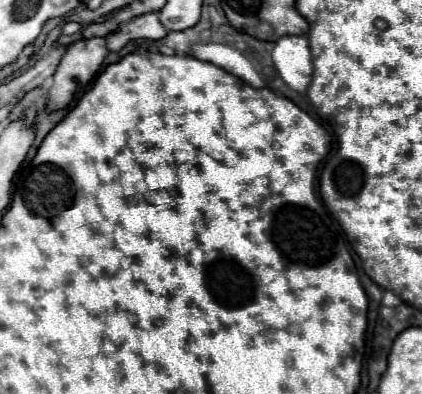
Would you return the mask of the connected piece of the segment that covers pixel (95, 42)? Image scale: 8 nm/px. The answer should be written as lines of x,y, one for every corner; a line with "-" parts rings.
103,36
95,38
81,38
65,48
65,54
53,74
53,84
49,90
49,110
65,108
75,90
79,86
85,86
101,68
107,46

